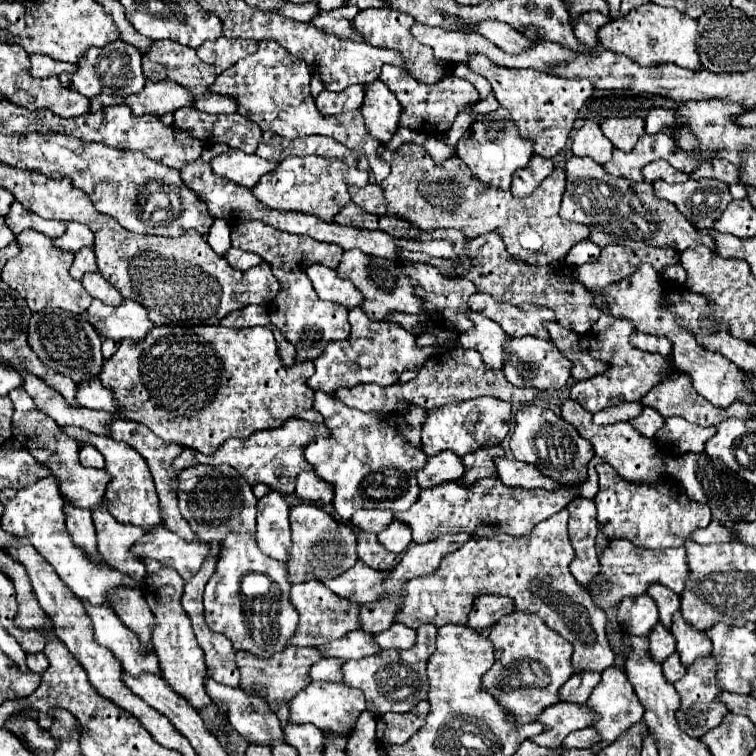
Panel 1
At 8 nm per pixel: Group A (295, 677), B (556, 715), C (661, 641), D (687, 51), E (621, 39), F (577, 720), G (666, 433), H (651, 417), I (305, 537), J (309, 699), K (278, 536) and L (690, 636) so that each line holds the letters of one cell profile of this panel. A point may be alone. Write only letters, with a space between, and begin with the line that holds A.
A
B F
C
D E
G
H
I
J
K
L

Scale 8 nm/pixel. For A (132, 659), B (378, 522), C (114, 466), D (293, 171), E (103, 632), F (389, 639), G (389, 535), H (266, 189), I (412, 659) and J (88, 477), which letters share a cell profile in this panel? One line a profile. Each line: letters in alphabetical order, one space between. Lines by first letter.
A E
B
C
D H
F
G
I
J

